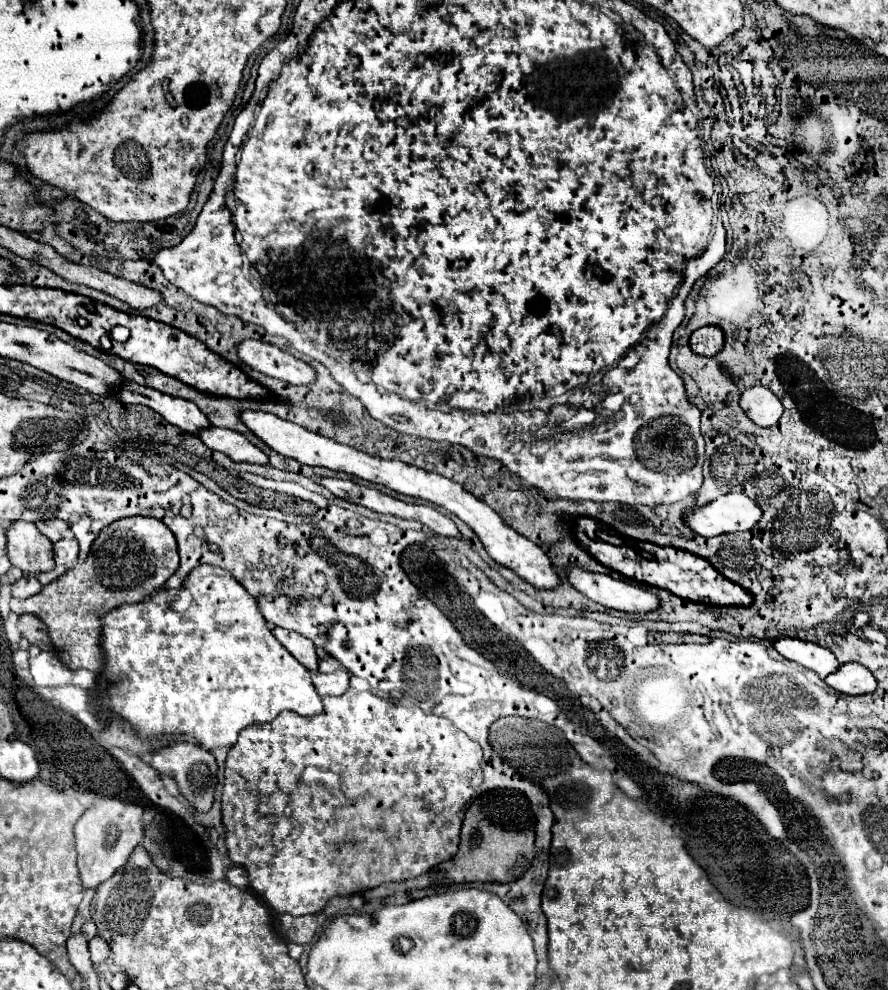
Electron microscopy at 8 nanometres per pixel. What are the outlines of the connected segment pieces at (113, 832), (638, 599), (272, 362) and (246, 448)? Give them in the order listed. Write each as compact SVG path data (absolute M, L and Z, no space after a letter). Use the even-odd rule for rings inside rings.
M102 796L80 816L74 826L74 834L78 850L78 870L86 890L100 886L128 862L132 850L142 842L142 814L144 808L134 802Z
M572 566L572 568L566 568L562 578L566 578L586 598L612 610L646 614L660 606L658 596L654 596L652 592L628 580L616 580L608 574L598 574L598 572Z
M244 340L238 346L240 360L252 366L254 370L268 374L272 378L280 378L290 384L312 384L316 382L316 370L302 362L300 358L268 344L262 340Z
M202 428L198 432L198 438L210 448L226 454L234 462L252 462L252 464L268 464L268 456L258 450L244 434L228 428Z

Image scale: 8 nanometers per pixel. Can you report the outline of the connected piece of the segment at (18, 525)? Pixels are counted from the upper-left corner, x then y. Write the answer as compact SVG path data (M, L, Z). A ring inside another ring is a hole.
M16 520L6 530L8 558L22 572L48 572L54 568L52 542L32 522Z

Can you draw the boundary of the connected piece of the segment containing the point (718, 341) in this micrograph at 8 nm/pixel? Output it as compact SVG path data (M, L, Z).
M718 326L698 328L690 336L690 348L702 356L716 356L724 346L724 332Z

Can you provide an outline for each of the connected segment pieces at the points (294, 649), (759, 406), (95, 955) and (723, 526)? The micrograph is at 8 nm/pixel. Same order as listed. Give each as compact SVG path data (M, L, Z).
M280 626L272 628L274 636L278 638L278 642L302 664L306 666L310 672L316 672L318 670L318 654L316 654L316 646L304 638L302 634L296 634L292 630L284 630Z
M752 386L744 390L740 406L746 412L746 416L762 428L774 426L784 412L782 402L766 386Z
M94 936L90 940L90 954L92 954L92 962L94 964L100 964L100 962L106 962L108 956L110 956L110 946L104 938L100 936Z
M724 494L706 506L690 508L684 514L684 522L692 532L714 538L728 532L744 532L758 524L762 510L746 494Z

